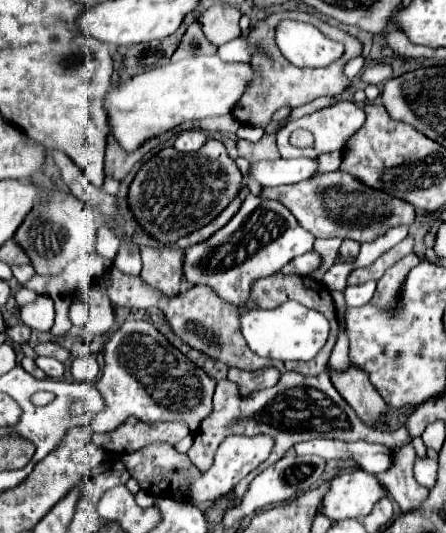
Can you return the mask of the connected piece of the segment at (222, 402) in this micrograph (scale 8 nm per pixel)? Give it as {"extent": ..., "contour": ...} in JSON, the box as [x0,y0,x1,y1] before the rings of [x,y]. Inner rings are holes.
{"extent":[187,371,413,471],"contour":[[[285,371],[275,387],[253,391],[247,397],[243,397],[239,393],[239,387],[233,381],[229,381],[229,379],[219,381],[215,395],[213,395],[213,413],[199,425],[199,429],[195,433],[195,441],[193,441],[191,449],[187,451],[187,457],[191,459],[191,463],[195,467],[205,471],[207,469],[207,457],[213,457],[221,439],[225,439],[225,435],[231,435],[231,433],[245,433],[245,435],[269,433],[269,435],[275,437],[273,453],[269,455],[269,459],[265,461],[263,467],[277,463],[285,455],[285,451],[291,449],[295,443],[309,441],[309,439],[315,439],[315,437],[339,439],[339,441],[359,441],[359,439],[363,439],[363,441],[381,443],[381,445],[387,445],[387,447],[403,447],[403,445],[409,445],[413,441],[413,437],[407,435],[409,431],[405,427],[401,427],[393,433],[369,429],[355,415],[355,411],[349,407],[349,403],[337,393],[337,389],[333,387],[327,373],[309,377],[309,375],[303,375],[299,371]],[[299,389],[305,389],[307,395],[299,393]],[[309,391],[321,391],[327,397],[311,397]]]}

